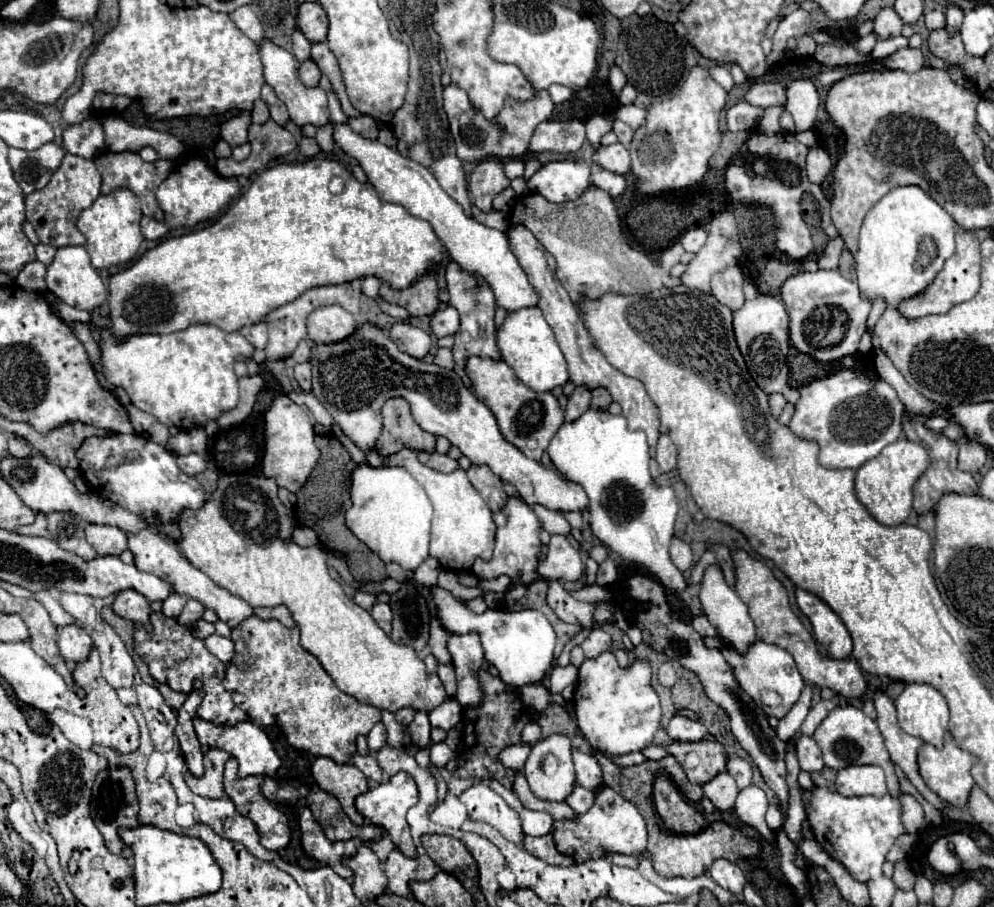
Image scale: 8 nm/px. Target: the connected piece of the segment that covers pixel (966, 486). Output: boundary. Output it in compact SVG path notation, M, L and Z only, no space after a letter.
M906 420L902 424L902 428L904 428L904 434L906 434L908 440L922 444L928 450L928 454L930 454L930 468L920 476L920 480L914 486L914 510L916 510L916 514L932 512L934 506L938 504L938 500L944 494L978 494L978 484L972 478L972 474L962 472L956 466L958 448L956 448L956 444L952 440L948 440L940 432L924 428L924 424L920 420Z

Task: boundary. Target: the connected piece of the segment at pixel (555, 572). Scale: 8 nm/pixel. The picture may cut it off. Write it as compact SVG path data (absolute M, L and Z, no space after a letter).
M552 534L548 544L546 560L538 566L540 576L546 580L568 580L574 582L582 576L584 564L580 560L580 552L570 546L566 536Z

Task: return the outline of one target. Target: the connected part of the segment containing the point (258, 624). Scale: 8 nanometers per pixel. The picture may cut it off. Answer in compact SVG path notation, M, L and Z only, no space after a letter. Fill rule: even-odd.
M250 616L232 628L230 638L234 642L234 658L226 666L224 688L232 694L234 704L256 724L280 724L294 748L346 764L356 752L356 736L368 734L380 722L380 708L360 704L344 694L318 658L300 646L298 626L286 628L278 620Z

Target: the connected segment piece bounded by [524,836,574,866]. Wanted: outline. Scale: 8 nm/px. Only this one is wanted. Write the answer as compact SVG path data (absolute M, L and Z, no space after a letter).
M524 836L524 848L534 854L536 858L548 862L548 864L556 864L556 866L570 866L574 864L572 856L566 856L566 854L560 854L556 848L554 848L554 842L552 842L552 836Z

